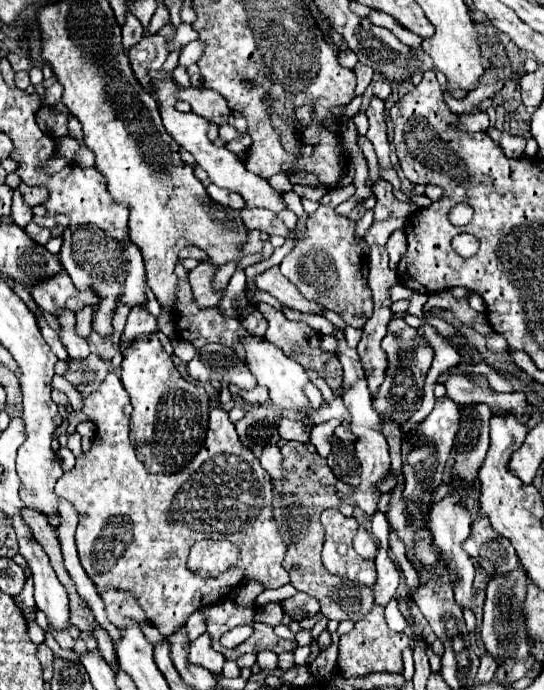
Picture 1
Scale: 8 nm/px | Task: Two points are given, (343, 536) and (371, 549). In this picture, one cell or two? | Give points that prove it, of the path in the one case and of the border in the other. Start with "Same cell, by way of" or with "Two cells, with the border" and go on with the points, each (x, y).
Two cells, with the border (358, 521), (358, 533), (354, 537), (352, 543), (353, 548), (358, 553), (359, 556), (362, 556), (362, 558), (374, 561)

